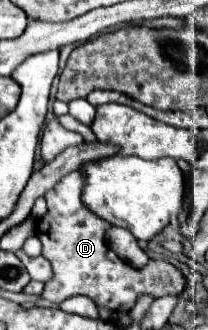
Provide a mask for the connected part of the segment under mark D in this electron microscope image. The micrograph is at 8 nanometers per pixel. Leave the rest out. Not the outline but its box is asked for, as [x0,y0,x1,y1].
[36,170,184,312]

